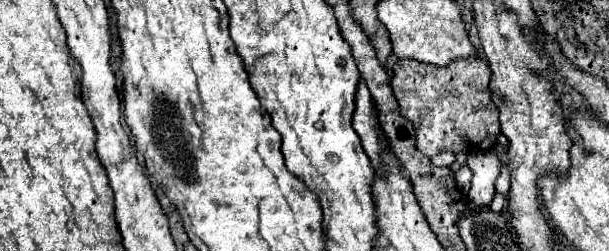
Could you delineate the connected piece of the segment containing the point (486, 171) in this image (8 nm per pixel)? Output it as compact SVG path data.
M494 150L482 154L468 154L466 166L472 170L472 188L468 192L470 210L484 210L494 198L494 182L500 174L502 162Z

